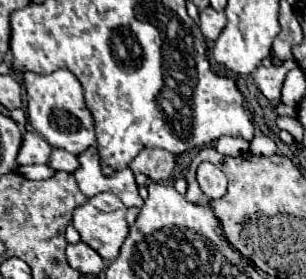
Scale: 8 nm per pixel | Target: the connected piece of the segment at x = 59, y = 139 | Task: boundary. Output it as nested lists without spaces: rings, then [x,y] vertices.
[[[60,68],[46,76],[24,72],[24,86],[28,92],[28,122],[34,132],[38,132],[52,148],[62,148],[70,154],[80,154],[86,148],[96,146],[94,118],[86,108],[82,84],[68,68]]]

